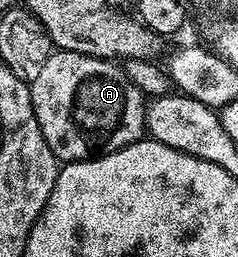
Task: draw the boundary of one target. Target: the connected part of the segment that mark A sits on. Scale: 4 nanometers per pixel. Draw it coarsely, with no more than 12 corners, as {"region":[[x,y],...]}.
{"region":[[53,50],[30,82],[61,164],[146,135],[119,62]]}

